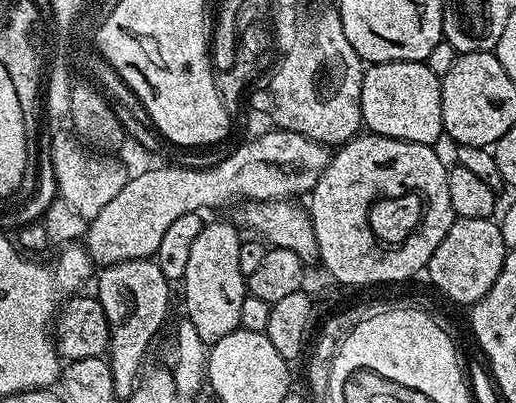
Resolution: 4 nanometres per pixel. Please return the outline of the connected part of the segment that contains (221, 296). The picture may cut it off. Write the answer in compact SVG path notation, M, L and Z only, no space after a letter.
M225 221L202 224L198 238L191 247L185 280L184 316L194 325L199 338L204 343L212 343L231 335L231 331L241 328L239 310L247 295L247 278L239 271L239 247L242 234L237 234L233 225Z

